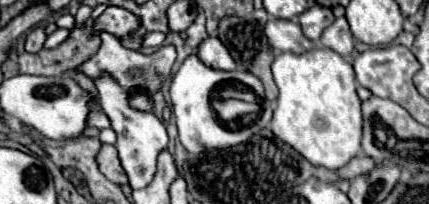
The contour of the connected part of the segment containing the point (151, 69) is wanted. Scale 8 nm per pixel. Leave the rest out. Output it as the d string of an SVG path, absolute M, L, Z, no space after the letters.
M102 32L100 36L102 36L102 46L100 46L98 56L94 56L88 62L80 64L82 72L86 72L90 78L94 78L102 70L106 70L106 72L110 72L122 84L124 90L128 90L128 94L134 94L136 90L144 90L148 96L154 96L162 88L162 82L170 74L172 64L176 60L174 46L162 46L162 48L158 48L152 54L140 54L140 52L124 48L110 32Z

